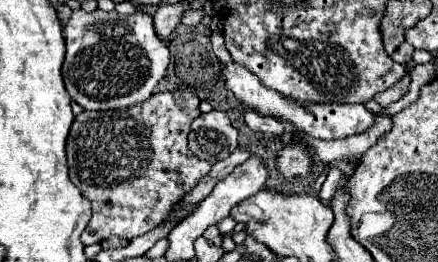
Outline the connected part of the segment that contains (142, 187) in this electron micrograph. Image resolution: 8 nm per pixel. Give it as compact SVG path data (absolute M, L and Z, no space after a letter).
M188 90L178 92L158 92L152 94L146 102L134 104L130 108L120 110L104 110L104 112L82 112L74 118L66 140L66 156L68 156L68 172L70 180L78 186L82 196L92 202L92 220L82 232L82 244L100 244L108 236L120 238L136 238L150 232L156 224L160 224L174 204L190 192L198 178L202 178L210 164L194 156L186 144L186 136L190 132L190 124L202 112L198 108L200 98Z

